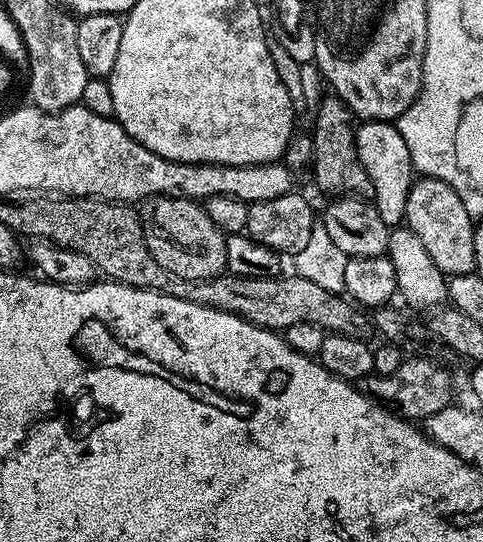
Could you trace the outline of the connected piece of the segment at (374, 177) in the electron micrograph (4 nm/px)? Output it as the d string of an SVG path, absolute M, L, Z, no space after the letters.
M367 120L361 121L356 127L355 146L358 150L359 161L366 170L367 177L374 187L372 203L378 210L378 216L389 228L397 227L404 221L406 200L409 198L409 190L416 178L416 171L410 158L410 150L407 149L406 140L391 121Z

